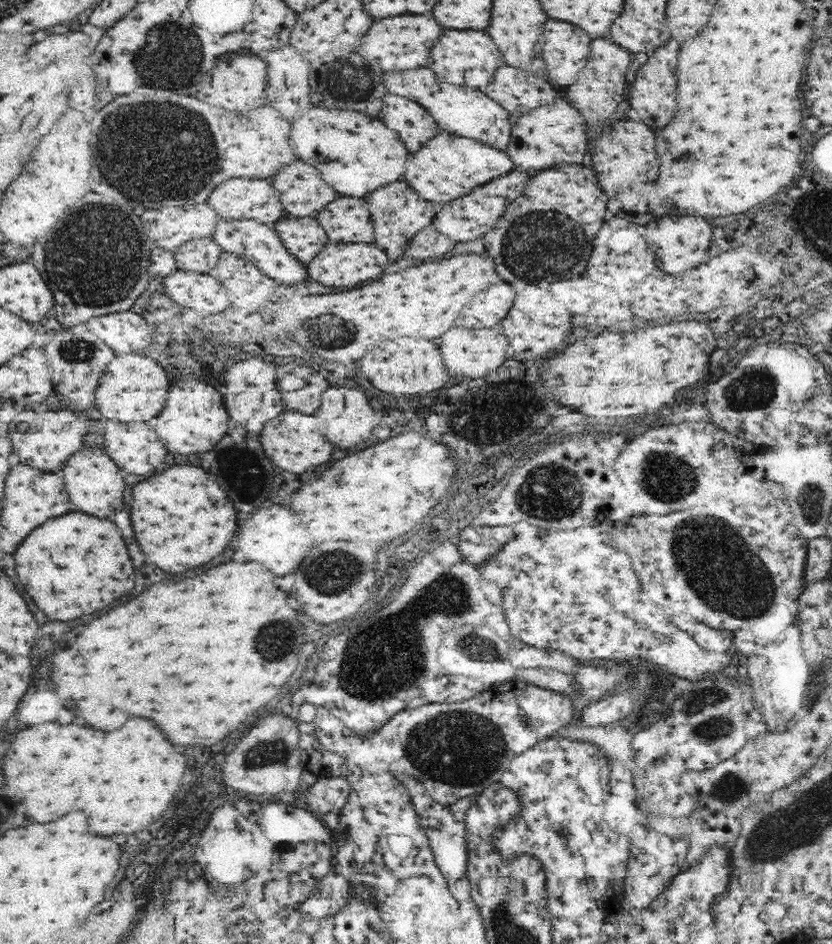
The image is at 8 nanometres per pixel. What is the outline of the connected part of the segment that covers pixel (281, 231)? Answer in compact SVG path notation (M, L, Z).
M288 218L278 224L277 233L288 254L304 268L328 242L320 224L308 218Z

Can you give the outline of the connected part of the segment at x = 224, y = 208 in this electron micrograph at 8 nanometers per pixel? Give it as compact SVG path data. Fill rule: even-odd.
M234 178L222 182L211 194L208 203L218 216L237 219L254 218L274 222L282 218L284 208L268 180Z

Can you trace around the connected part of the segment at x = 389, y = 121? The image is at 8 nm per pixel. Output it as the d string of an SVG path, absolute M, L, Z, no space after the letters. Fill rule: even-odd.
M386 94L380 120L396 132L396 136L406 144L410 152L422 148L426 140L434 138L438 128L420 104L398 94Z

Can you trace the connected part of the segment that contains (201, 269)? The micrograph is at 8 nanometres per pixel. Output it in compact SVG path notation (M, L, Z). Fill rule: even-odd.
M205 237L189 241L174 253L178 269L206 275L218 266L223 250L212 238Z

